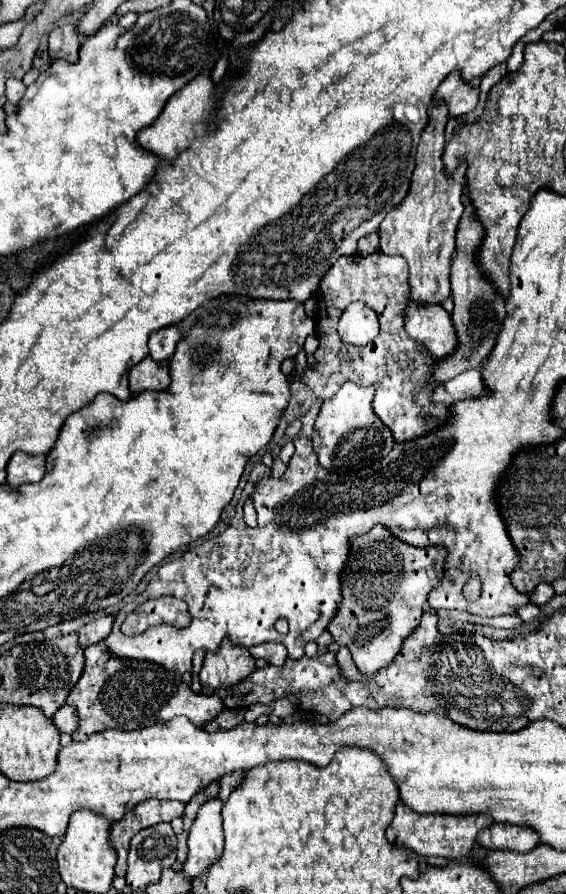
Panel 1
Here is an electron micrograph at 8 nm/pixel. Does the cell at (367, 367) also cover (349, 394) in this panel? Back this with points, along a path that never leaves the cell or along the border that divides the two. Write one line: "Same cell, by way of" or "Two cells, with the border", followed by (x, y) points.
Two cells, with the border (324, 401), (334, 397), (344, 383), (353, 381), (355, 384), (363, 386), (375, 386), (374, 408)

